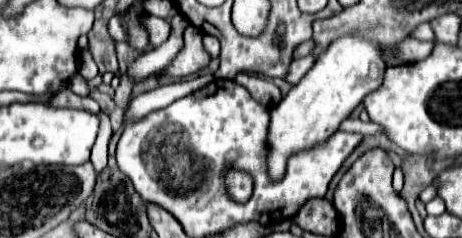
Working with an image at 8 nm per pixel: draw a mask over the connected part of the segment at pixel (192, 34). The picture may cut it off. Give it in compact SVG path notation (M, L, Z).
M189 25L183 31L183 47L175 59L165 67L165 77L187 77L209 67L211 55L203 47L203 31Z

